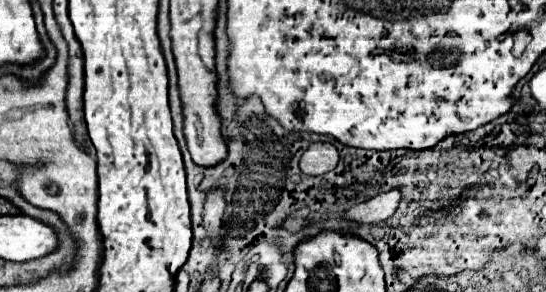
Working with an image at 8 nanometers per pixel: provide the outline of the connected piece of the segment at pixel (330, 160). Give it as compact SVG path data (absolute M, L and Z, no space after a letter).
M317 142L311 144L309 150L303 154L299 166L303 174L325 174L333 170L339 162L339 152L329 142Z

